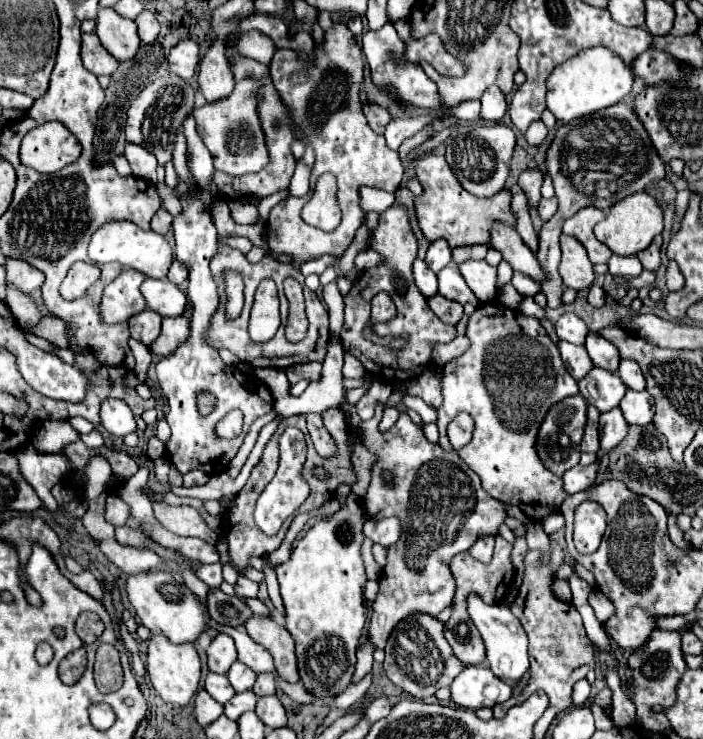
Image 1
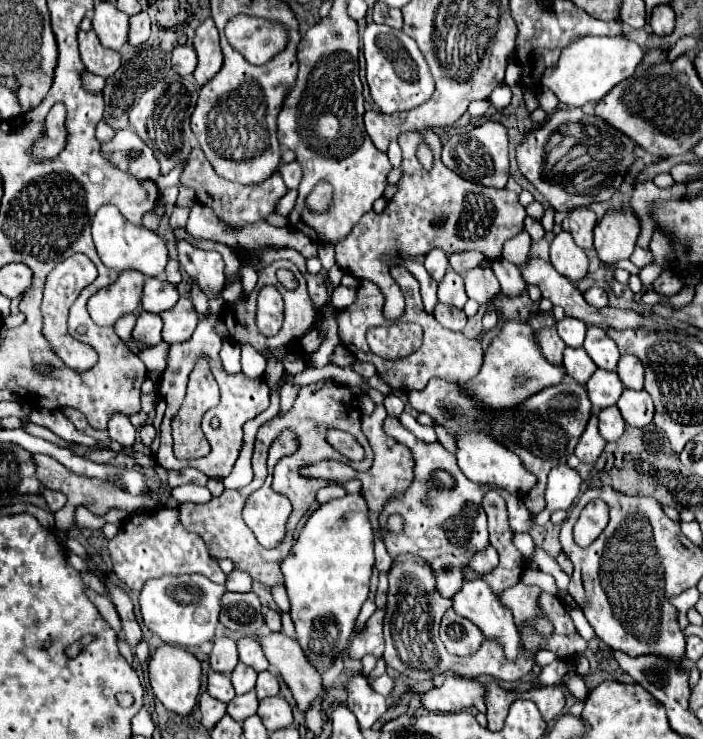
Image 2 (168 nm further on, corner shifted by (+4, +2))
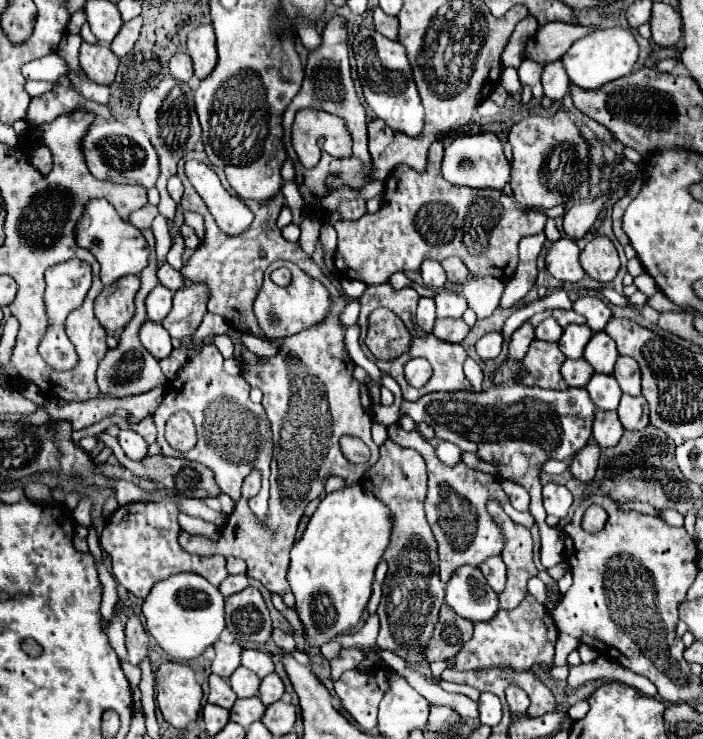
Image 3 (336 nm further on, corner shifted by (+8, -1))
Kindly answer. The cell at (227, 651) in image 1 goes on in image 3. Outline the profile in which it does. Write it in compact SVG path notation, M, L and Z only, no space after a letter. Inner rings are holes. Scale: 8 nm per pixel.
M218 641L214 645L216 649L216 657L212 661L212 673L220 675L222 679L228 679L238 667L240 667L240 655L242 655L242 647L238 643L222 643Z

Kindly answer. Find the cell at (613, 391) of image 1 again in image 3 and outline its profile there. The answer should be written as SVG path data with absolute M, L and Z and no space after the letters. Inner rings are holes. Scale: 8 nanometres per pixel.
M594 373L594 377L588 383L588 393L598 409L616 409L622 397L622 389L614 375L602 375Z

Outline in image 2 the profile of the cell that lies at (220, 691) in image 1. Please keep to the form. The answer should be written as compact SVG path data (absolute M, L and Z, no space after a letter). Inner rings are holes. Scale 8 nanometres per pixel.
M210 670L210 674L208 674L208 686L206 686L206 690L208 690L210 696L218 698L220 702L230 702L236 696L230 678L226 674L218 674L214 670Z

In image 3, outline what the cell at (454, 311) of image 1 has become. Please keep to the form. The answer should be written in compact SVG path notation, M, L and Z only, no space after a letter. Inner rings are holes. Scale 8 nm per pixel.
M436 319L434 327L434 335L446 343L462 343L468 331L470 327L464 323L464 319Z

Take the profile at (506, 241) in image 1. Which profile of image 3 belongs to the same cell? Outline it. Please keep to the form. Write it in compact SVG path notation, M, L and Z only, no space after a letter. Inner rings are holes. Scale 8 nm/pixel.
M554 309L554 319L558 321L558 325L560 327L568 327L568 325L572 325L572 323L578 323L578 325L582 325L586 319L582 319L582 315L578 315L576 311L564 311L564 309Z

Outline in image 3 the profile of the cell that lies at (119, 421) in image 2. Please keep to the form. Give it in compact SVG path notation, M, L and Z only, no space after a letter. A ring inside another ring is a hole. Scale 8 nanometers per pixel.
M122 429L118 443L122 445L126 457L132 459L132 461L142 461L148 455L148 443L132 429Z

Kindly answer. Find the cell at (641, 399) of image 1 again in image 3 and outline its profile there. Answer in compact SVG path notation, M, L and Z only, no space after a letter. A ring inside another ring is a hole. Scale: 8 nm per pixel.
M622 395L620 407L618 407L618 417L628 431L638 431L648 425L648 403L646 399L640 397L630 397Z

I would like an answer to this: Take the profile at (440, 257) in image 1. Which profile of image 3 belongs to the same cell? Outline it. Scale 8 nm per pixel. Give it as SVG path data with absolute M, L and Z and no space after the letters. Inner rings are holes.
M426 259L426 261L422 263L420 273L422 273L424 285L430 287L430 289L440 289L440 287L446 285L446 273L444 273L444 269L442 269L442 265L440 265L438 261Z

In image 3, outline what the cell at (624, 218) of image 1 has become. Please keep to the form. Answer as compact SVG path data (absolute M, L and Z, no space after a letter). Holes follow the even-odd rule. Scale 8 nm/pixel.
M596 235L580 253L580 265L584 269L584 273L590 279L596 279L600 283L610 283L618 269L620 269L620 261L618 261L618 251L614 247L614 243L604 237L604 235Z

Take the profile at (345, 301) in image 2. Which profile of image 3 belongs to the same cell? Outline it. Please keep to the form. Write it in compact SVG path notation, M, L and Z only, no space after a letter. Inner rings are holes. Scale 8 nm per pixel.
M342 279L342 291L350 297L350 299L358 299L364 291L366 291L366 283L362 281L352 281L352 279Z

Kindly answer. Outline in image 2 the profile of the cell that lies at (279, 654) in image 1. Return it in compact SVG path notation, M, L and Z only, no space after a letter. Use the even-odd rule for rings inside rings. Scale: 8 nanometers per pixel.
M284 632L258 636L258 642L270 662L270 668L286 682L298 708L304 712L314 698L324 698L322 676L306 660L302 648Z

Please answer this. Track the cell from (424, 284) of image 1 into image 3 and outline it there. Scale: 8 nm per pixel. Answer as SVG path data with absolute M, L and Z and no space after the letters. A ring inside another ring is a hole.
M420 297L418 311L416 311L416 323L426 333L432 333L432 329L434 329L434 321L436 321L436 311L434 309L436 309L434 299Z

